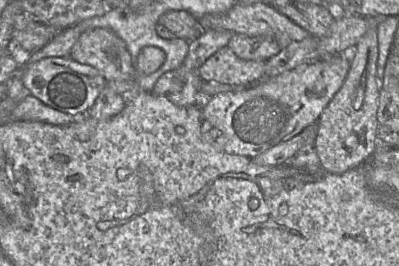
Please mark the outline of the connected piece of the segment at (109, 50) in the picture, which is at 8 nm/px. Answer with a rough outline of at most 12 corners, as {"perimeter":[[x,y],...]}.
{"perimeter":[[112,30],[83,32],[69,57],[107,82],[134,78],[134,62]]}

